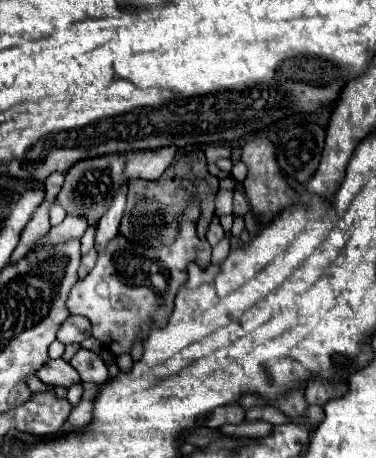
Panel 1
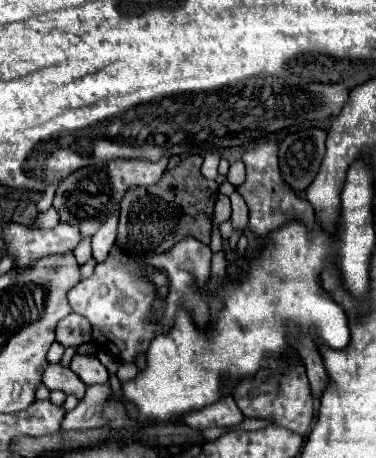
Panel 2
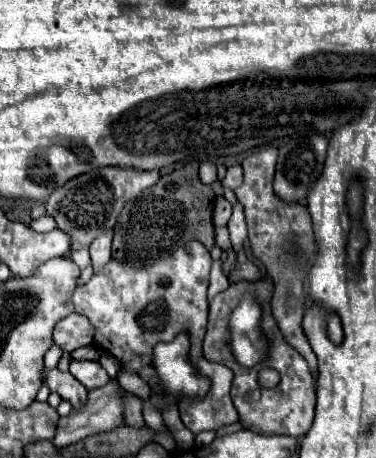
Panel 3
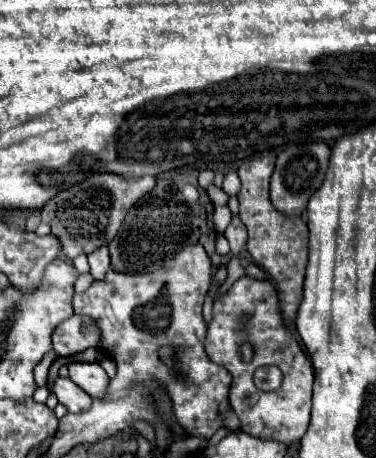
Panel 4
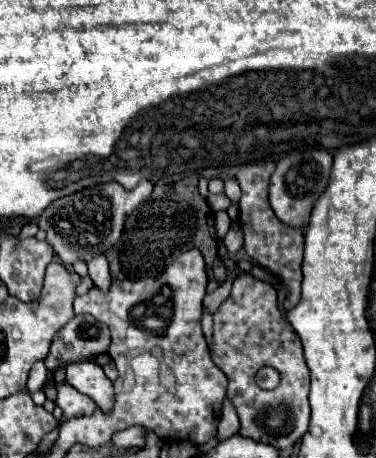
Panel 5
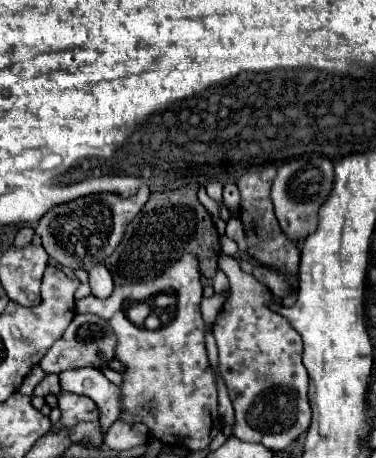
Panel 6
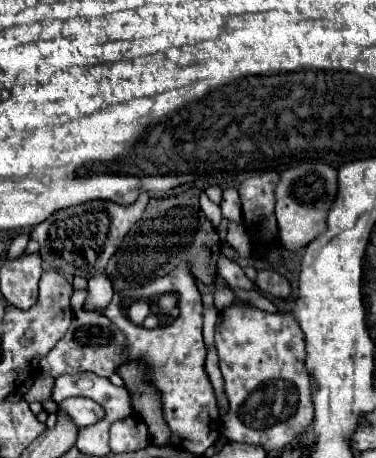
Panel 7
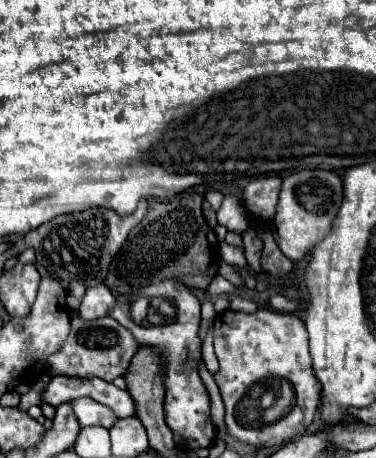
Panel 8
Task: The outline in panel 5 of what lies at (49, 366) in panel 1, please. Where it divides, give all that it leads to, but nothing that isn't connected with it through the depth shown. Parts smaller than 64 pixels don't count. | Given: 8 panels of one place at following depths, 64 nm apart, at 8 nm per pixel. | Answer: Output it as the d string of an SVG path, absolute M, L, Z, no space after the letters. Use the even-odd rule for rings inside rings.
M62 382L58 386L58 398L56 398L56 404L64 410L64 416L61 417L59 424L68 420L68 418L74 418L74 416L88 416L94 412L96 404L92 398L80 394L74 386L70 386L68 382Z

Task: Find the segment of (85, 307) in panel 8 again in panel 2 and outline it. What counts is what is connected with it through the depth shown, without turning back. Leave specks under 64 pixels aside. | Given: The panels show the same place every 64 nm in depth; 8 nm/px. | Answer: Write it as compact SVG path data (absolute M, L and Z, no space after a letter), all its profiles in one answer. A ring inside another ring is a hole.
M116 208L106 222L100 226L100 230L92 236L92 256L96 258L96 262L104 260L110 252L110 248L116 242L116 228L118 228L118 216L120 216L120 208Z

